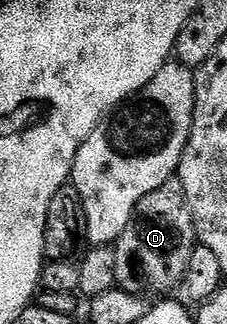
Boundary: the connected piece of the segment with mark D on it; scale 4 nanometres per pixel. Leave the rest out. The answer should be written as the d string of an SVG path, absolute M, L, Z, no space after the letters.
M175 177L164 185L160 185L160 189L152 189L152 193L144 196L132 213L132 221L128 221L124 233L120 233L120 237L114 240L112 246L116 257L117 290L143 297L151 297L150 295L166 297L169 296L166 295L169 291L177 292L196 246L194 222L192 221L192 213L188 209L188 201L182 182Z

